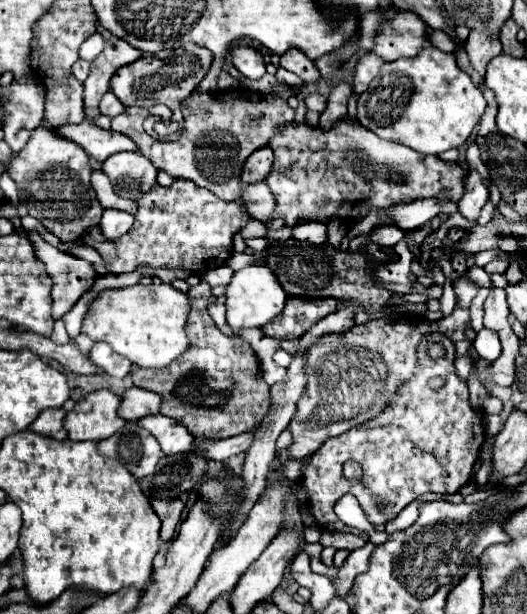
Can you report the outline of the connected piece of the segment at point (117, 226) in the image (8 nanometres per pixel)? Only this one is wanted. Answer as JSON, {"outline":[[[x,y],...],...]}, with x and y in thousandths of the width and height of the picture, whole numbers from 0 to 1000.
{"outline":[[[203,339],[195,345],[195,355],[192,355],[192,371],[195,371],[195,381],[211,391],[233,384],[237,378],[249,375],[249,365],[252,365],[252,352],[241,349],[241,345],[230,345],[230,342],[214,342],[214,339]]]}

